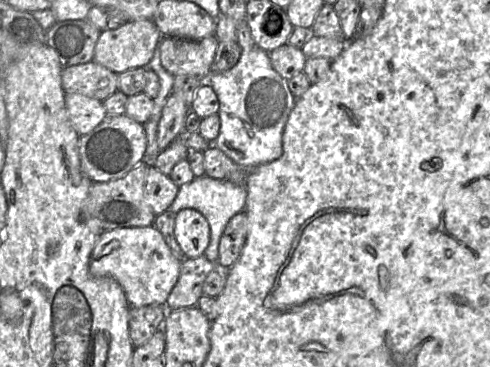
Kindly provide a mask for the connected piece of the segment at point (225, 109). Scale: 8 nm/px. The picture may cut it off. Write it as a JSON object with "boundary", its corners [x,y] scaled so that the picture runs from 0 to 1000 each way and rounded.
{"boundary":[[[520,128],[494,136],[486,172],[457,196],[433,196],[420,218],[447,272],[445,316],[449,360],[433,395],[439,395],[492,458],[518,458],[565,436],[578,417],[576,371],[588,319],[606,267],[594,253],[586,218],[555,180],[551,147]]]}

